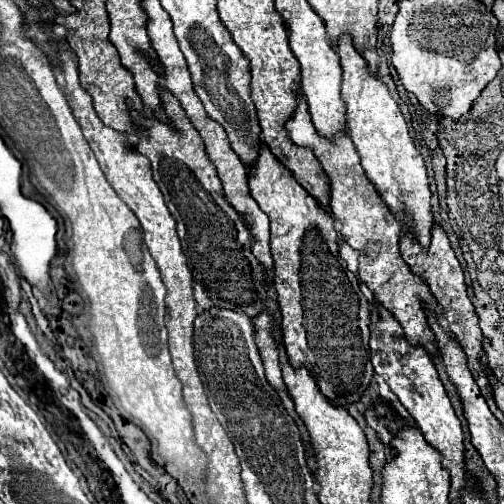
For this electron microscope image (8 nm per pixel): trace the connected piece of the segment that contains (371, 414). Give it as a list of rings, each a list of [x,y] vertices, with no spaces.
[[[377,402],[365,412],[367,426],[375,430],[377,438],[383,442],[385,448],[391,448],[391,440],[397,436],[397,432],[403,428],[403,416],[395,410],[391,402]]]

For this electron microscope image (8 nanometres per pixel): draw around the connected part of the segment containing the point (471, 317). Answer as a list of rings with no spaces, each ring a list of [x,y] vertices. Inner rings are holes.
[[[435,224],[433,228],[433,240],[429,248],[421,248],[417,244],[417,240],[413,240],[413,234],[405,234],[401,238],[401,254],[403,260],[409,264],[411,272],[421,276],[423,282],[429,286],[431,294],[435,296],[435,300],[441,306],[441,314],[447,320],[449,332],[455,334],[459,346],[463,348],[465,356],[467,356],[467,366],[473,372],[473,376],[485,376],[487,374],[487,362],[485,362],[485,352],[483,352],[483,334],[479,328],[479,318],[475,314],[475,308],[467,296],[467,286],[463,280],[463,270],[459,260],[455,258],[455,252],[449,250],[449,240],[445,236],[445,232]]]

